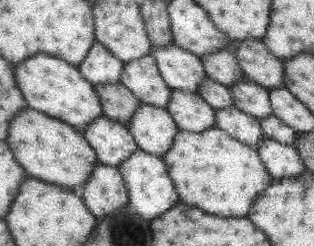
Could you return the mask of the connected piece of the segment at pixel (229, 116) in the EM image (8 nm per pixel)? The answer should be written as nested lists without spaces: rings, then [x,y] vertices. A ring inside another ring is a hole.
[[[234,105],[216,111],[216,127],[251,147],[257,147],[264,138],[260,119],[250,116],[247,112],[241,112]]]

